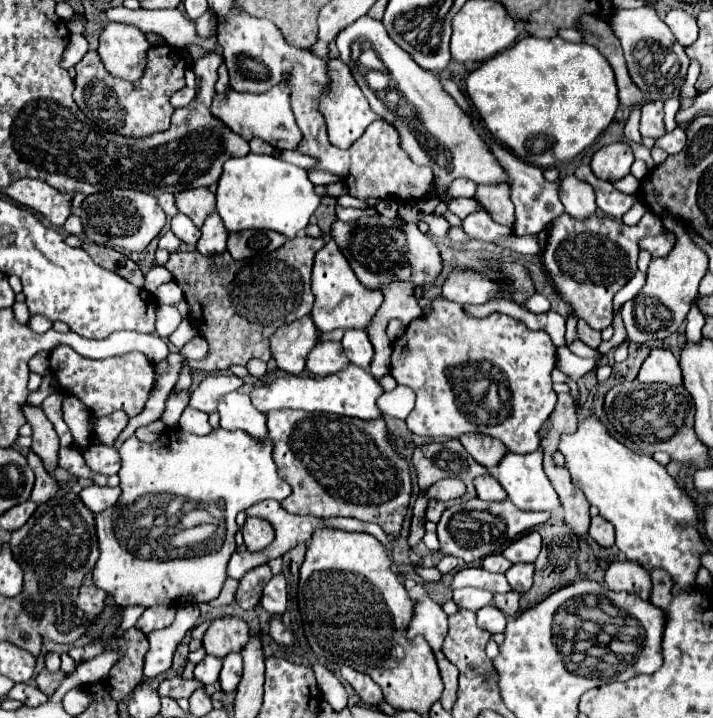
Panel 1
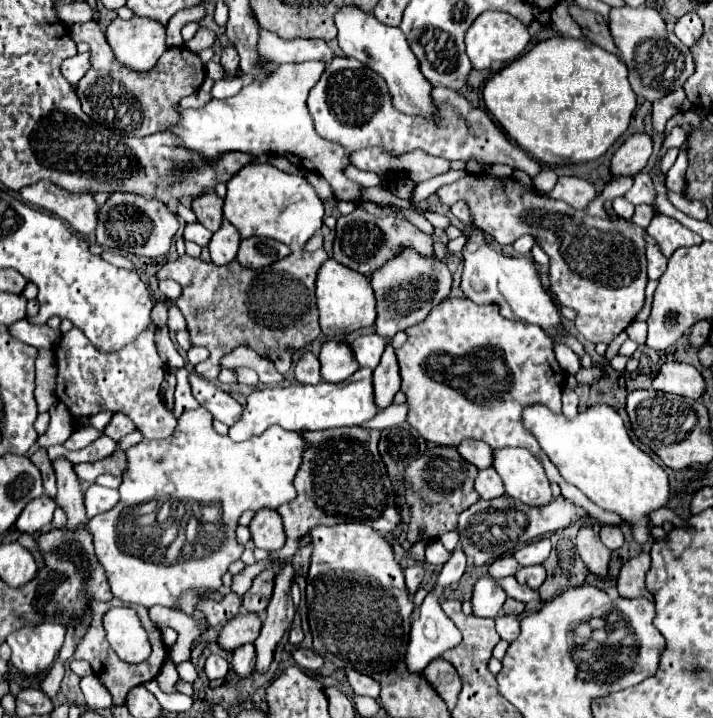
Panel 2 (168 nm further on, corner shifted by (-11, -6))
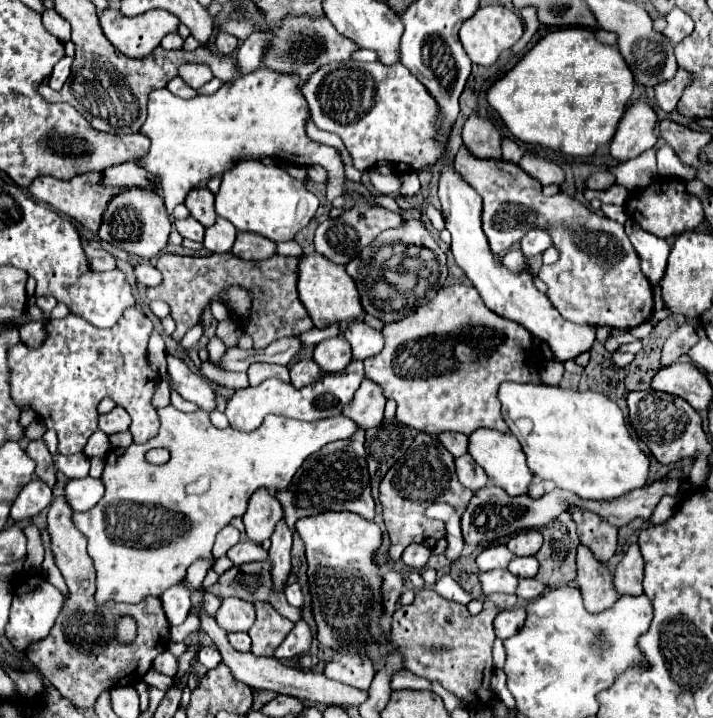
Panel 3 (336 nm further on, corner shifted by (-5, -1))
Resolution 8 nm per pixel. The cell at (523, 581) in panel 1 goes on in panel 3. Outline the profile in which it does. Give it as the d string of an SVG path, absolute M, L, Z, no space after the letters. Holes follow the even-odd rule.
M514 557L508 565L508 571L516 577L534 577L538 573L536 557Z

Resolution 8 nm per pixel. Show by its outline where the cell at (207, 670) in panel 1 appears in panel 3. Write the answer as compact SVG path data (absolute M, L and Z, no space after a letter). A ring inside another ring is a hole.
M202 647L202 649L198 651L198 661L200 661L206 669L214 669L214 667L222 661L222 657L220 657L220 653L218 653L216 647Z

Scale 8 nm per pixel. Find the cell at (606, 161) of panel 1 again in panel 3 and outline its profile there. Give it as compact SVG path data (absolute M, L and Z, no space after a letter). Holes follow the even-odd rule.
M646 99L636 101L620 119L610 143L610 155L616 161L628 161L656 145L656 113Z

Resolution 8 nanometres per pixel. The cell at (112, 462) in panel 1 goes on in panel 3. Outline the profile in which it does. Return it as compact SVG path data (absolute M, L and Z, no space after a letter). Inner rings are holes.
M68 455L68 457L54 457L54 465L66 477L86 477L90 471L90 459L84 455Z

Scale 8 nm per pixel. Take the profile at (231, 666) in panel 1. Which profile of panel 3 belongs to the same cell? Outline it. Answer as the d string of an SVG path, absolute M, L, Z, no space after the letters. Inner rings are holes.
M228 633L230 645L238 651L250 651L250 637L248 633Z

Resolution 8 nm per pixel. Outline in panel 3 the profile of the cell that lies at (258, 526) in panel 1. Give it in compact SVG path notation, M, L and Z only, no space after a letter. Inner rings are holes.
M258 489L250 497L250 505L242 519L248 539L262 543L272 537L274 525L282 519L282 507L274 493L270 493L268 489Z

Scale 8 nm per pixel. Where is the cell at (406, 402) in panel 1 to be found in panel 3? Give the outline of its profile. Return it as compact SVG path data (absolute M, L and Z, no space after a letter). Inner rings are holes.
M168 405L168 407L158 409L158 415L160 415L160 431L158 431L158 435L156 435L154 439L150 439L150 441L146 441L146 443L142 443L142 445L132 443L132 445L126 447L126 449L112 449L112 451L106 453L106 459L104 459L104 461L106 461L106 467L104 467L104 473L102 473L102 481L104 481L104 485L106 485L106 495L104 495L104 497L98 501L98 505L94 505L90 511L74 513L74 523L76 523L76 527L86 535L86 539L88 539L88 553L90 553L90 557L94 559L94 565L96 565L96 575L98 575L98 579L96 579L96 585L98 585L98 589L96 589L96 601L98 601L98 603L106 603L106 601L138 603L138 601L144 601L146 597L160 597L170 585L176 585L176 583L186 575L186 569L188 569L196 559L210 559L210 561L214 561L212 545L214 545L216 533L218 533L224 525L228 525L232 517L242 517L242 515L244 515L244 511L246 511L246 507L248 507L248 499L250 499L250 495L252 495L256 489L260 489L260 487L270 489L270 491L286 489L286 487L290 485L294 473L298 471L298 467L302 465L302 461L304 461L308 455L316 453L316 451L322 449L326 443L332 443L332 441L336 441L336 439L348 439L354 431L358 431L358 425L354 425L354 421L350 421L350 417L342 417L342 415L330 417L330 419L322 419L322 421L314 421L314 423L294 421L294 419L270 415L270 417L264 419L264 423L260 425L260 429L256 429L256 431L252 431L252 433L242 433L242 431L236 431L236 429L232 429L232 427L216 429L216 427L210 423L208 413L202 411L202 409L198 409L198 411L194 411L194 413L182 413L182 411L174 409L172 405ZM150 447L166 447L166 449L170 451L170 459L172 459L172 461L168 459L170 465L166 465L166 463L164 463L164 465L150 465L150 463L144 459L144 453L146 453ZM154 507L164 507L164 509L174 511L174 513L178 513L178 515L182 515L182 517L188 517L190 529L186 529L184 533L178 531L178 535L170 535L170 529L160 527L160 525L162 525L162 523L160 523L160 515L158 515L158 517L154 515Z

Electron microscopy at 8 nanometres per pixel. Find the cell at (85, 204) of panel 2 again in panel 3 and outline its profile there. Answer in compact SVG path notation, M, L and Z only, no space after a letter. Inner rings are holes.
M84 173L84 175L74 177L72 181L60 181L60 179L54 179L54 177L36 177L32 181L32 185L28 187L28 191L36 201L48 203L50 207L54 207L60 213L68 215L70 219L78 221L88 231L96 233L100 223L102 223L102 213L106 209L106 203L110 201L110 197L114 197L118 193L118 191L112 191L112 189L104 189L100 185L100 177L102 177L100 173Z

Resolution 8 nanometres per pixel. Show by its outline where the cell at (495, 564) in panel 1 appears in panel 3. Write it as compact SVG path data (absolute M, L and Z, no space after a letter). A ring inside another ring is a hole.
M496 545L496 547L488 547L484 549L476 563L480 571L490 571L490 569L498 569L498 567L508 567L508 563L512 561L512 553L506 549L506 545Z

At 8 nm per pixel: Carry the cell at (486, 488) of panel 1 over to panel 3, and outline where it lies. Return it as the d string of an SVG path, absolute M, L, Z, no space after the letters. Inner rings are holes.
M462 455L456 459L456 473L458 473L458 479L462 481L462 485L472 491L488 485L488 477L486 477L484 469L470 455Z

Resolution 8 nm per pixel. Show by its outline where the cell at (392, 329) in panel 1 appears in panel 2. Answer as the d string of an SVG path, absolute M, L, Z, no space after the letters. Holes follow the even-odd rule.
M398 332L392 338L384 338L380 334L364 334L364 336L358 336L354 342L352 342L352 350L354 350L354 356L360 367L376 368L378 362L380 362L380 356L382 352L386 350L386 346L402 346L406 341L406 333Z

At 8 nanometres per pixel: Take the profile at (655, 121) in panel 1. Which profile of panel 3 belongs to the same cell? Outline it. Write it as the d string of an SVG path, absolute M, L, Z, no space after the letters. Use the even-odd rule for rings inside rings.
M682 69L676 73L674 79L658 83L658 85L654 87L656 105L658 105L662 111L666 111L666 113L674 111L680 95L682 95L682 91L684 91L684 87L686 87L686 83L688 83L688 75L686 75L686 71L682 71Z

